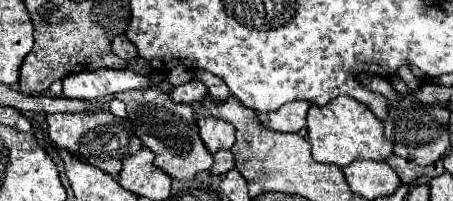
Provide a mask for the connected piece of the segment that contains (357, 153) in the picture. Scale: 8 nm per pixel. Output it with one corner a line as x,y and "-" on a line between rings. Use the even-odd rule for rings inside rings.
337,97
325,107
313,105
307,113
309,143
313,147
313,157
319,163
333,163
345,167
359,159
385,161
393,153
393,143
383,137
383,123
375,113
361,101
353,97

